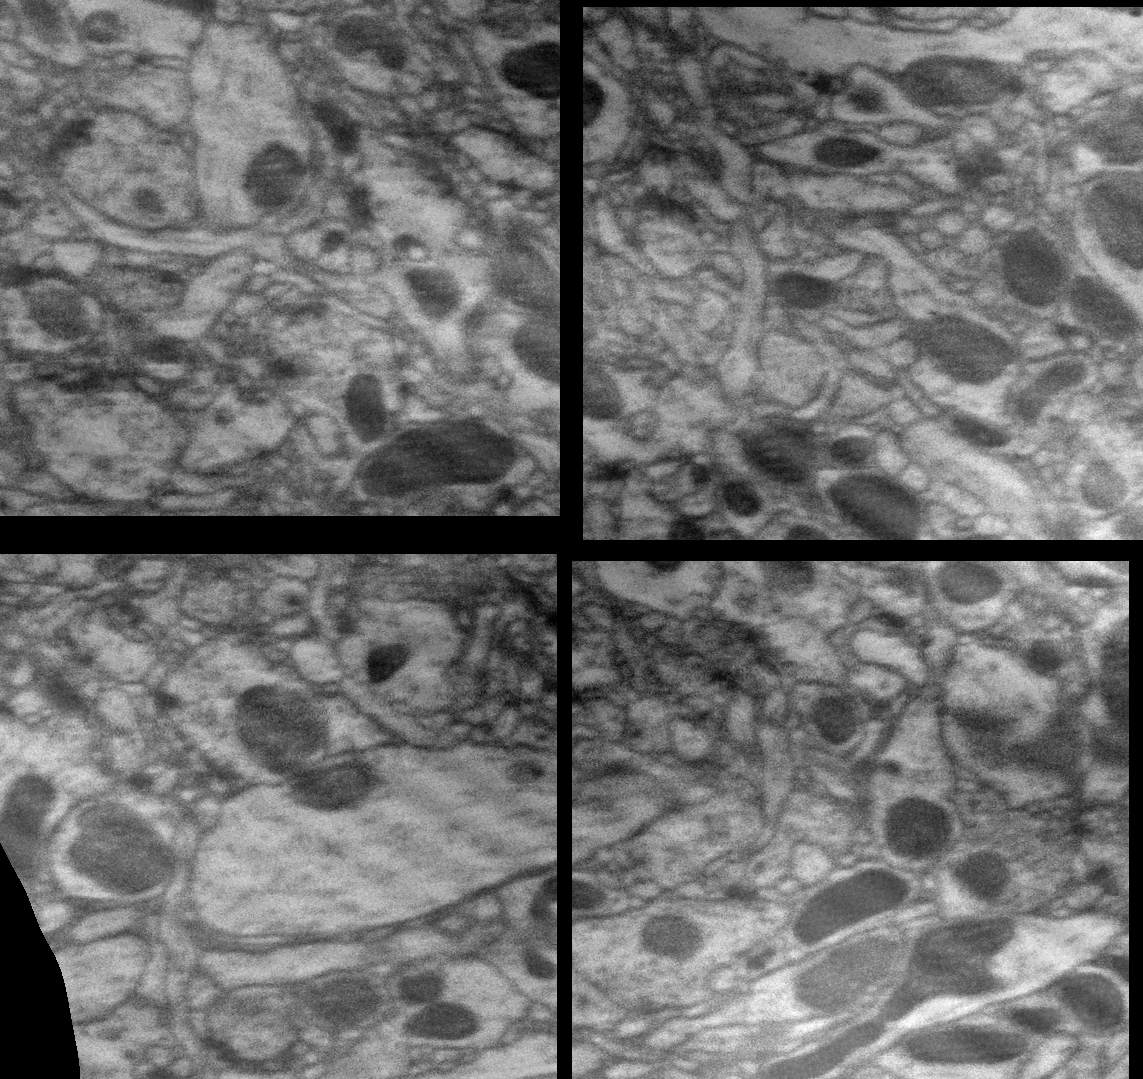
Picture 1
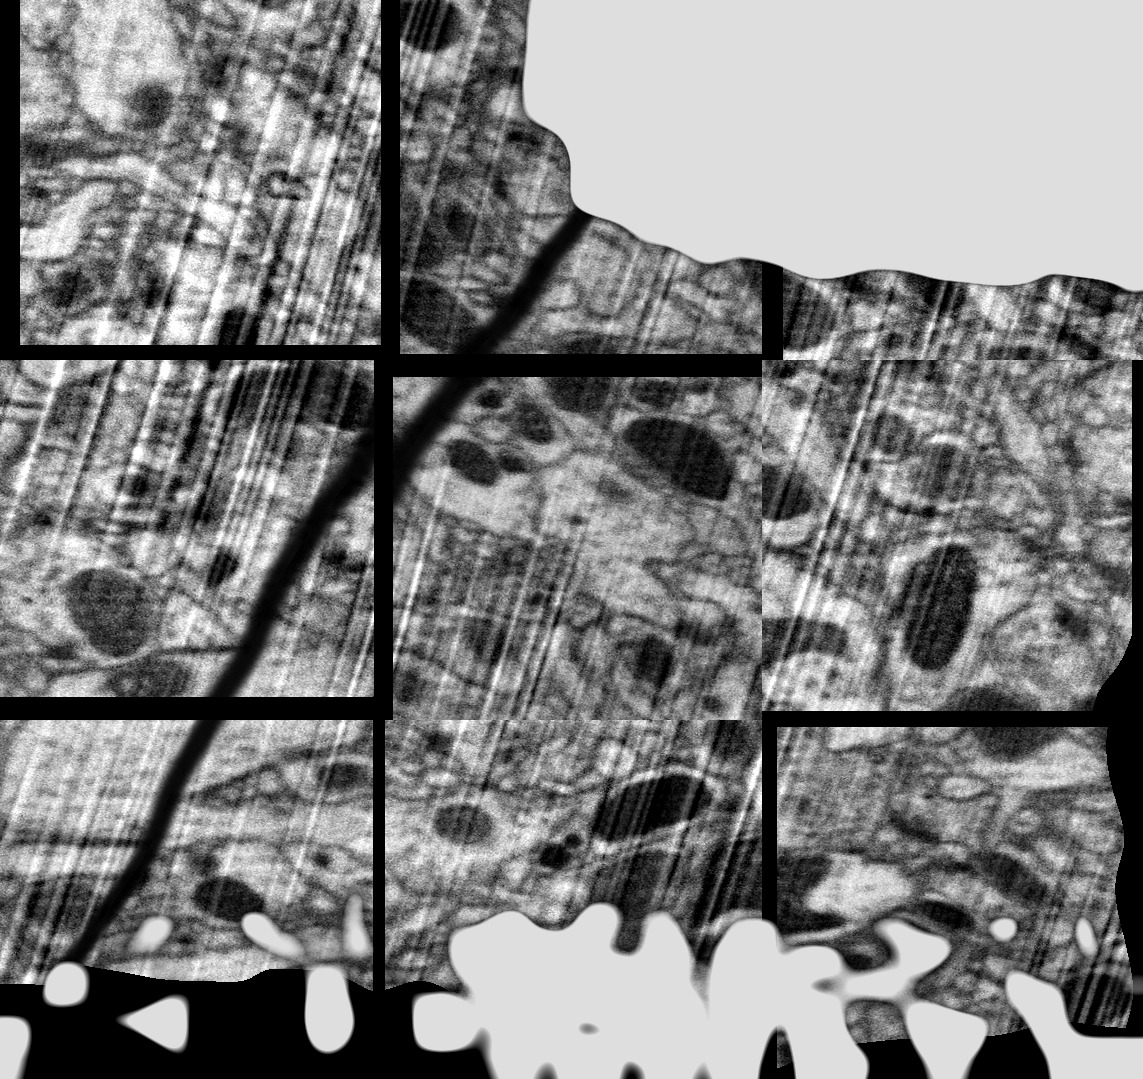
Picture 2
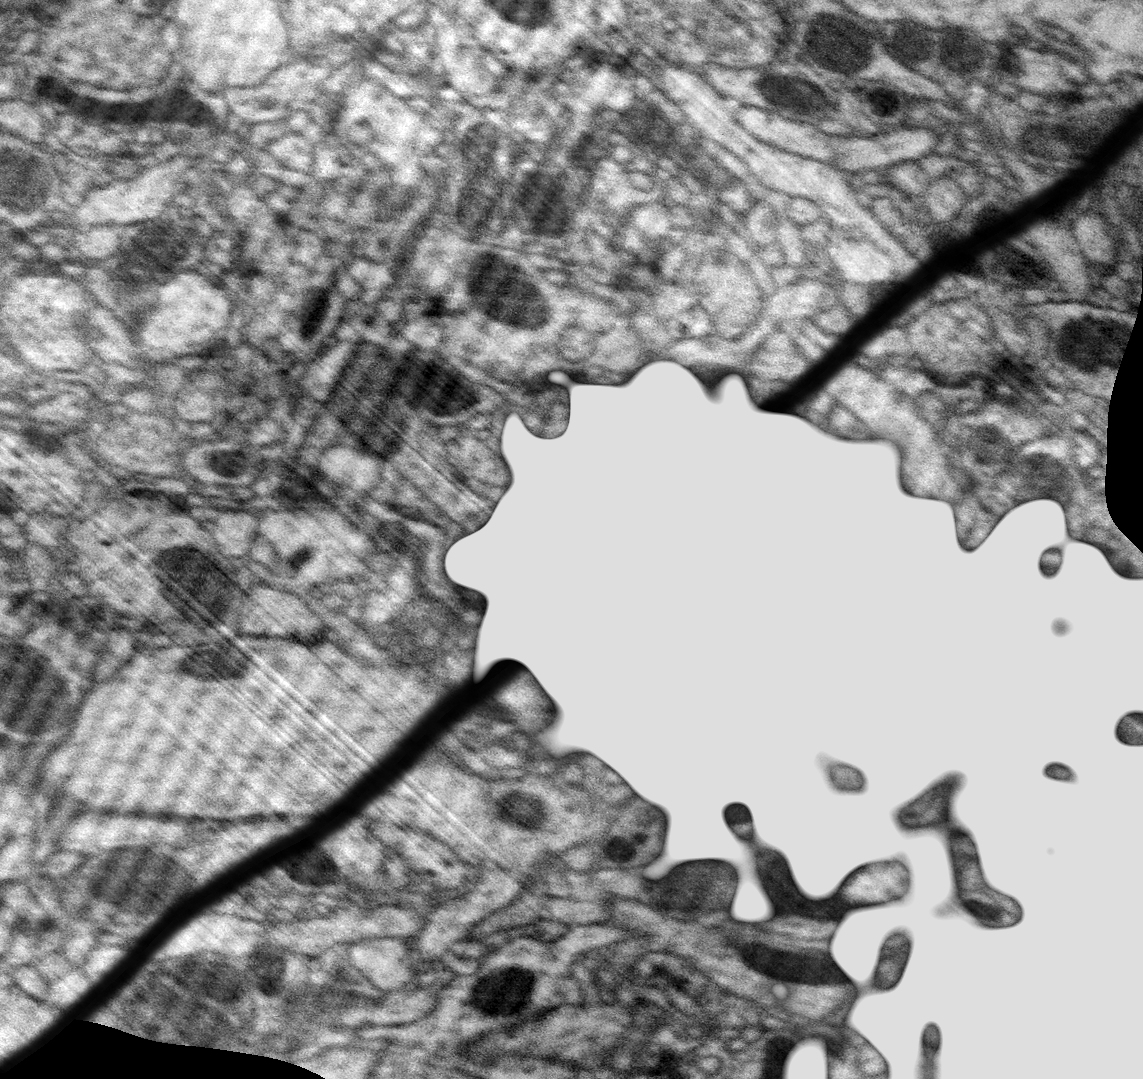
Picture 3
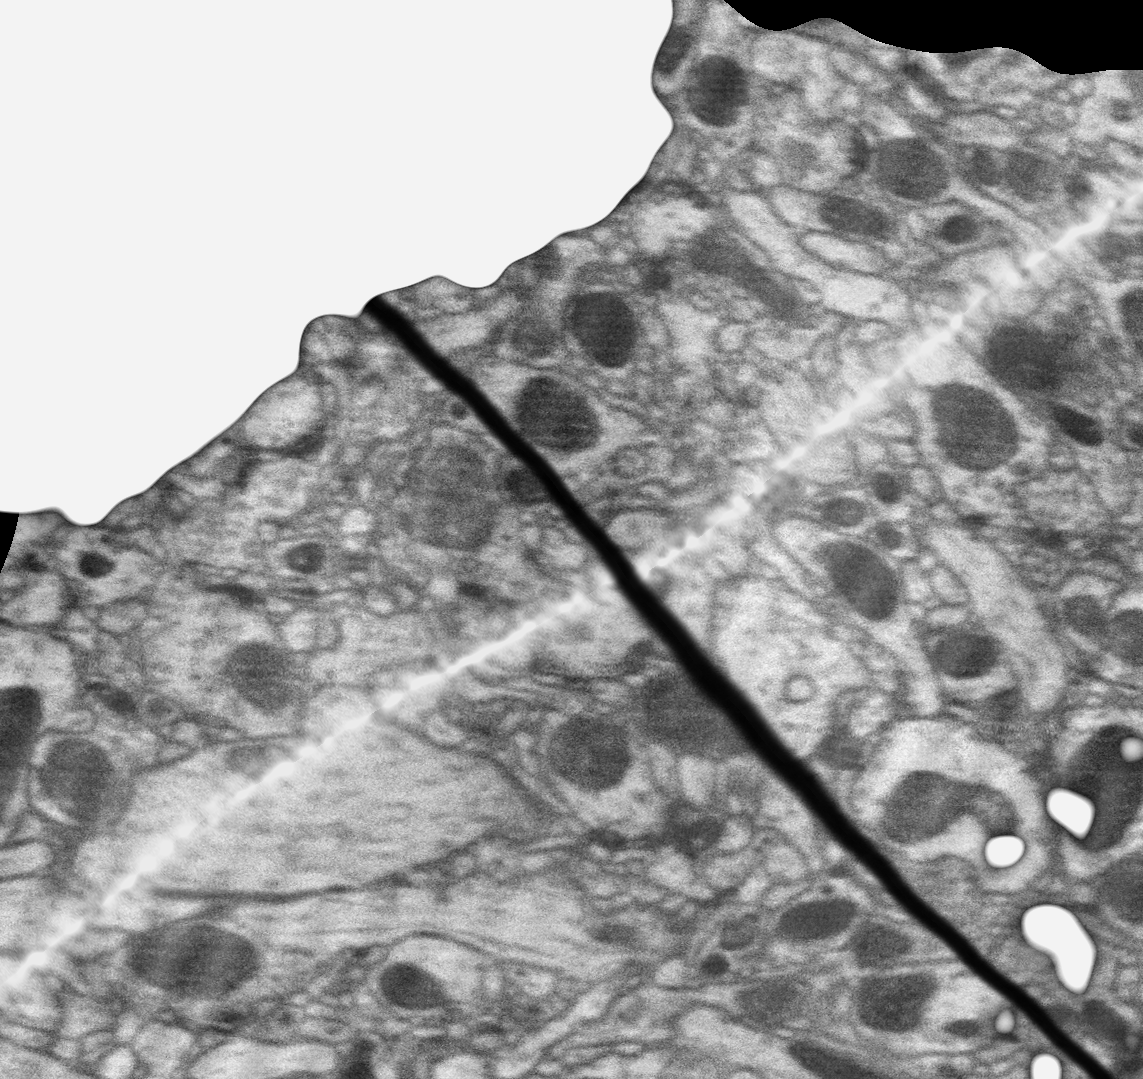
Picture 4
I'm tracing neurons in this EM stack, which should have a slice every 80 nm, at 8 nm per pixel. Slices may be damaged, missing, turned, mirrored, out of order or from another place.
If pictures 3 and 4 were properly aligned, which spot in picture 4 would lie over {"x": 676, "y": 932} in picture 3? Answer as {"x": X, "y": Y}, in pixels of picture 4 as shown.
{"x": 761, "y": 1049}

